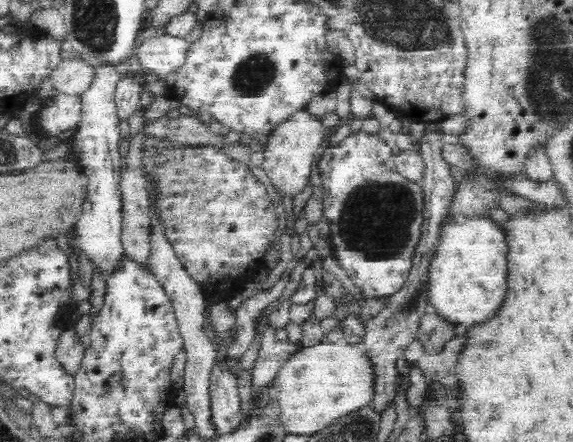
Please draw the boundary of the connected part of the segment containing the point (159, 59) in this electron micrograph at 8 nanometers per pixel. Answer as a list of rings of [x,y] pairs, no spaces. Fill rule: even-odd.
[[[165,33],[161,36],[146,38],[137,46],[139,64],[157,76],[166,77],[185,63],[190,42],[185,38]]]

